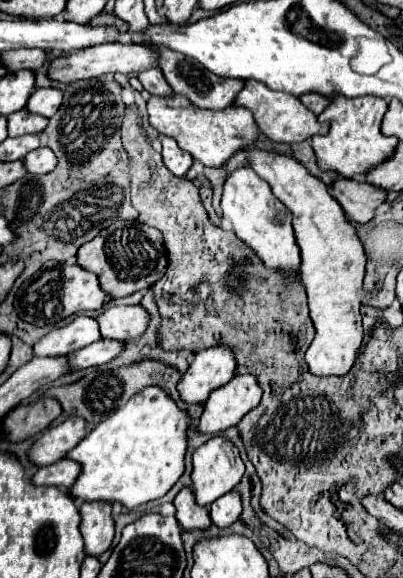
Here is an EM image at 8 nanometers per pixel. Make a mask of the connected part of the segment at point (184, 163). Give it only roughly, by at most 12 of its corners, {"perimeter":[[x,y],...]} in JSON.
{"perimeter":[[163,138],[163,164],[171,174],[185,176],[193,158]]}

